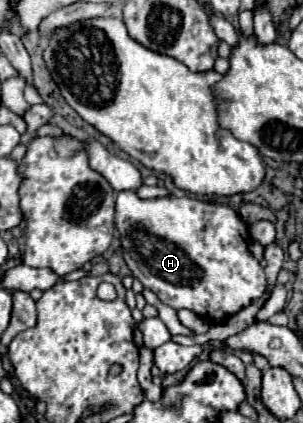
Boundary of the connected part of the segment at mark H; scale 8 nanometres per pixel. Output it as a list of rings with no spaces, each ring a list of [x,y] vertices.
[[[125,190],[117,194],[115,226],[131,274],[175,310],[187,308],[211,324],[223,324],[267,290],[265,272],[247,250],[247,226],[229,206],[187,196],[141,200]]]

